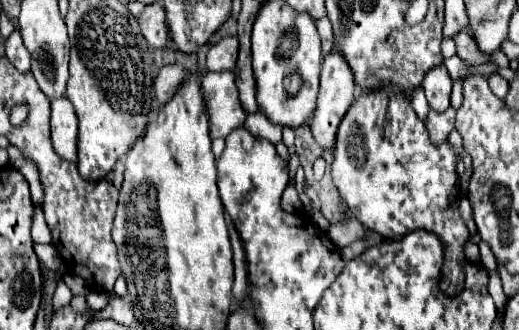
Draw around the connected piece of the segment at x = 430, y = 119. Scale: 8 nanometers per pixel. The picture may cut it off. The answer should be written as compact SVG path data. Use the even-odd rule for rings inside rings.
M450 106L446 112L436 112L430 108L430 112L426 114L426 122L428 122L428 134L432 142L440 144L448 140L448 134L454 128L454 108Z

